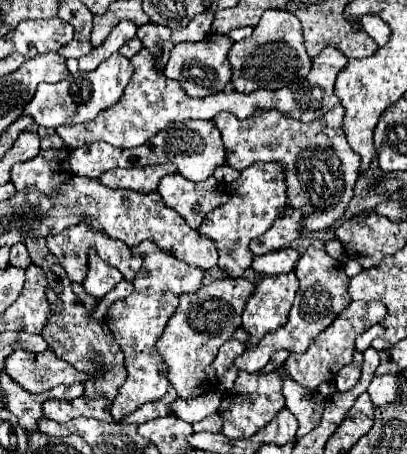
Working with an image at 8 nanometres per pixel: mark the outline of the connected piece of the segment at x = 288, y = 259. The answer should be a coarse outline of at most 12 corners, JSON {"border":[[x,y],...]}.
{"border":[[278,249],[254,257],[252,269],[262,275],[290,273],[298,251]]}

